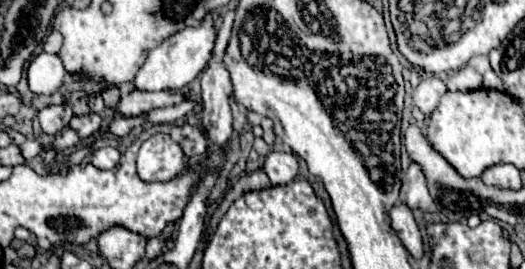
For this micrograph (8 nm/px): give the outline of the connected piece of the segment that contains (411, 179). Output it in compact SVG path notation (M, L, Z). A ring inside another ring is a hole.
M410 163L408 171L402 177L400 201L408 205L410 209L420 209L424 213L436 211L436 203L430 197L428 187L426 187L426 175L418 163Z

